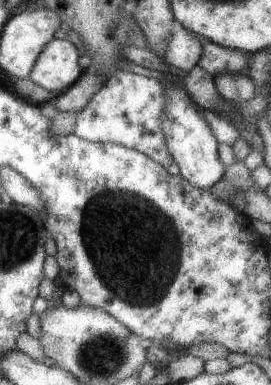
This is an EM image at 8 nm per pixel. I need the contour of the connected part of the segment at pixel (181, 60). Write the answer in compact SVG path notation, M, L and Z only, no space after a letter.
M176 23L174 33L168 38L165 53L160 58L176 69L189 72L199 63L203 47L204 44L196 35Z

